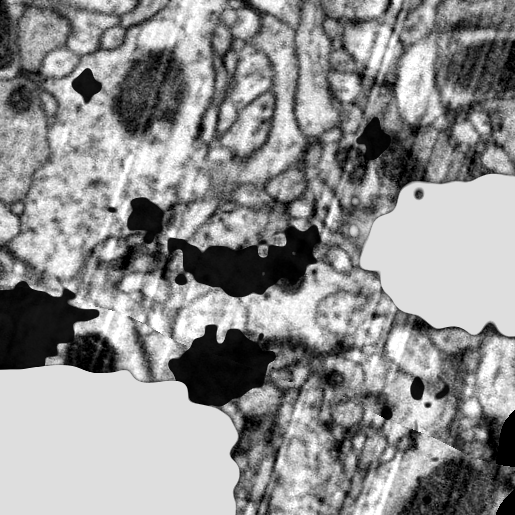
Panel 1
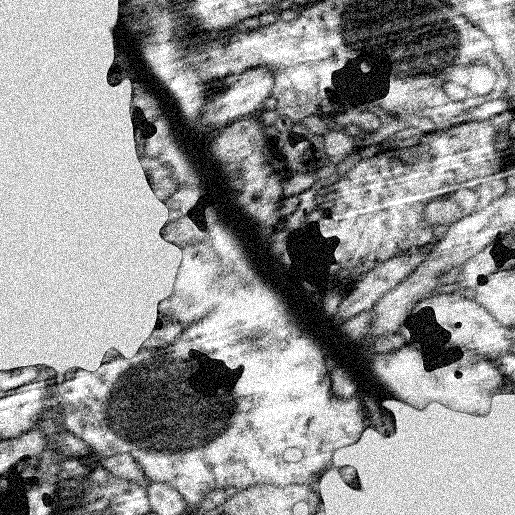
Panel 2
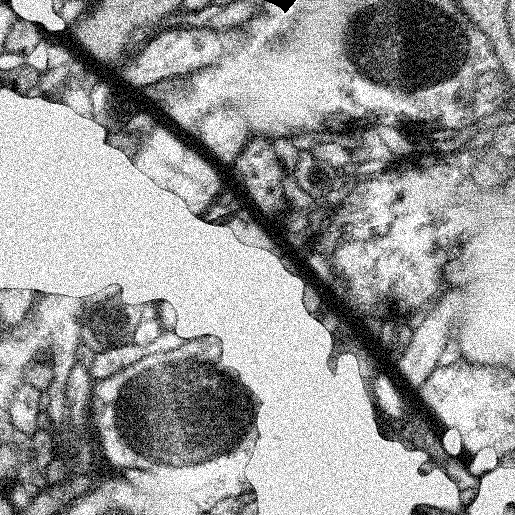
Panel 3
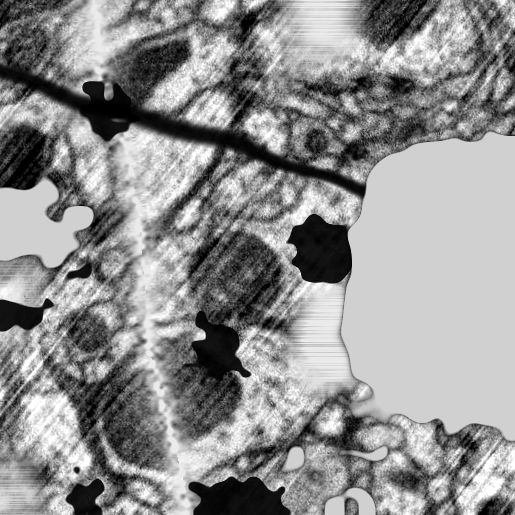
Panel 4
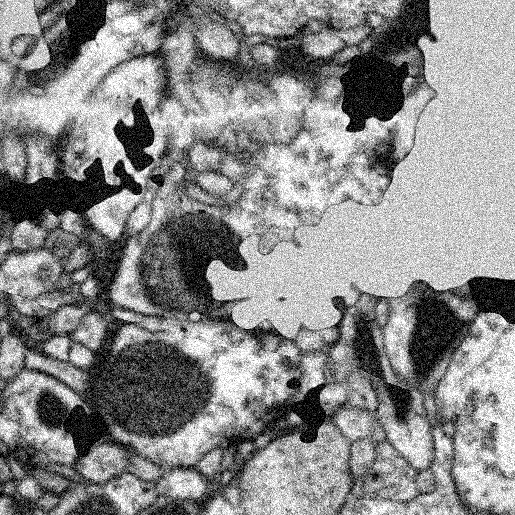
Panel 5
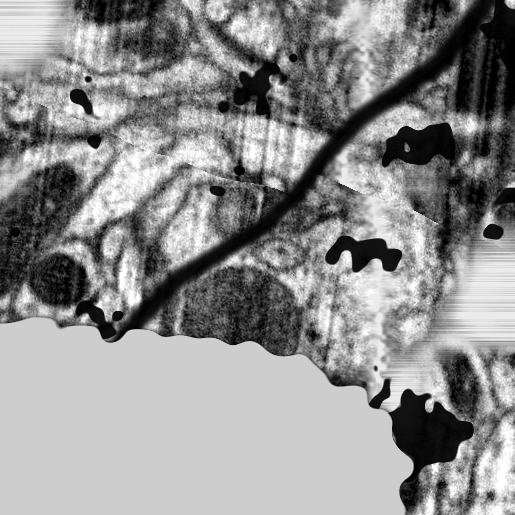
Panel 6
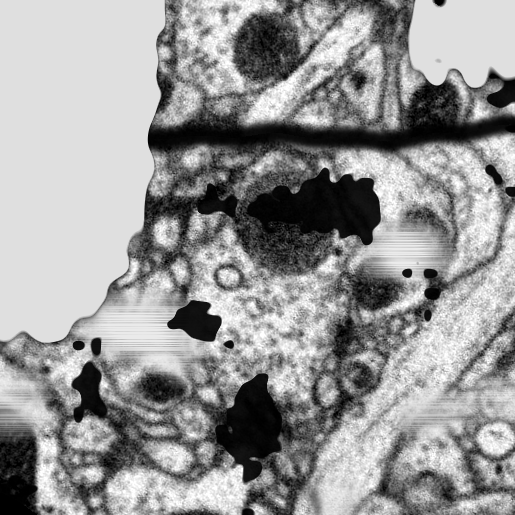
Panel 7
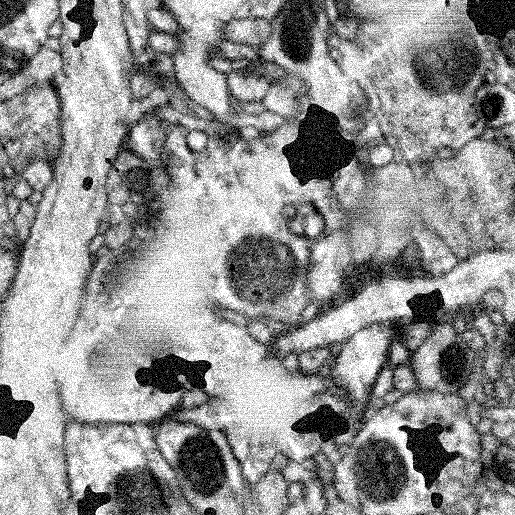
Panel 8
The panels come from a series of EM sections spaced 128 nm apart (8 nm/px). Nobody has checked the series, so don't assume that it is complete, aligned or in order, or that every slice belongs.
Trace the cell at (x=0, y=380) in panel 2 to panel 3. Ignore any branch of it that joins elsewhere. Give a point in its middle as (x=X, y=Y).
(x=24, y=412)

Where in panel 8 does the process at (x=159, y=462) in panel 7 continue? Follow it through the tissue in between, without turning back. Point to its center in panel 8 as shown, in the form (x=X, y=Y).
(x=255, y=32)

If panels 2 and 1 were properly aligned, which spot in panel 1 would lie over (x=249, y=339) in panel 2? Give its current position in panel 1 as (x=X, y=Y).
(x=180, y=181)

